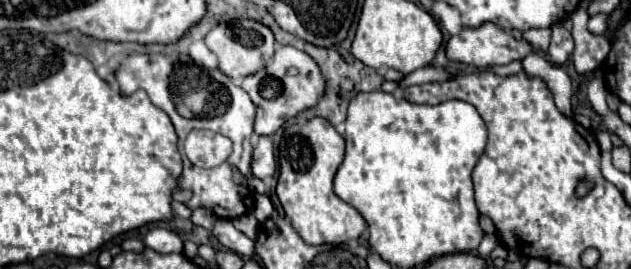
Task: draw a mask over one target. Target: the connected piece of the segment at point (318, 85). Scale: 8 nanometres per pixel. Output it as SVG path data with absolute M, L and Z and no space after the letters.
M288 45L276 47L272 61L254 75L244 77L242 89L250 95L256 105L256 123L254 131L258 135L272 135L286 121L294 119L298 113L312 109L326 93L326 79L318 63L304 51L298 51Z

